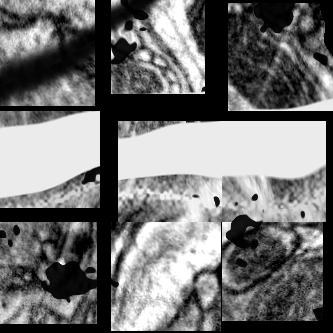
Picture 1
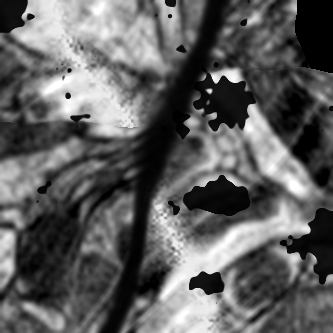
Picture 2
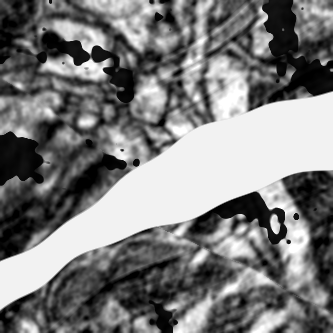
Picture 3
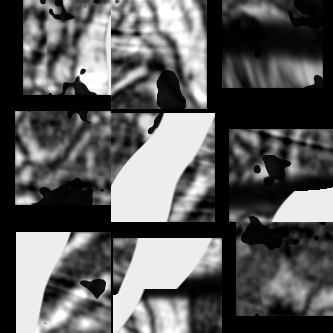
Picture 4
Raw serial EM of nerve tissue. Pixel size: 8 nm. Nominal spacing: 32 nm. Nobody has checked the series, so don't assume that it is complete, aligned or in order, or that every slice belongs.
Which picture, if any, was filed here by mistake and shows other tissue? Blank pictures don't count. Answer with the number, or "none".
none

